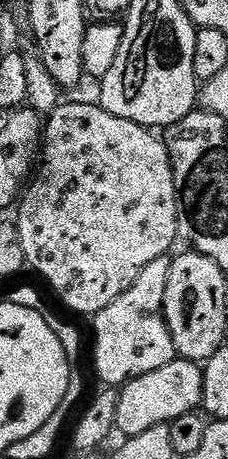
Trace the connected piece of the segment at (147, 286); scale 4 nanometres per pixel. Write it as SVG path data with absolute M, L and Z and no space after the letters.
M158 258L152 260L146 268L141 268L141 276L133 280L133 284L109 308L94 315L95 322L95 374L103 381L107 388L122 388L126 382L137 376L145 376L145 372L157 372L157 368L175 361L177 355L173 336L167 327L167 321L163 319L163 301L165 300L165 284L169 284L169 268L171 258Z

